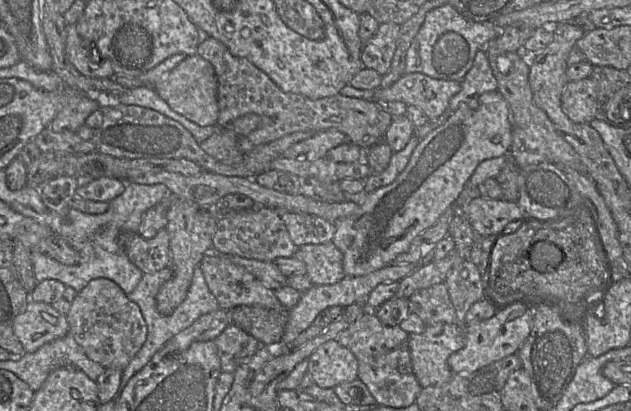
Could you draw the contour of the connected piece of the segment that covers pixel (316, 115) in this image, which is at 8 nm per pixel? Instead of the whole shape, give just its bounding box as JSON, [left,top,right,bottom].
[197,36,393,150]

